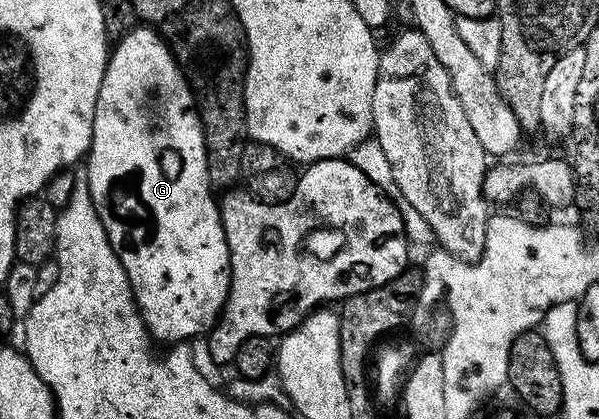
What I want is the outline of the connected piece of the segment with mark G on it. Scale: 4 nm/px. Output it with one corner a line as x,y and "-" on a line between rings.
138,25
122,39
117,40
109,52
104,81
100,85
100,93
96,97
96,109
92,121
92,141
84,160
84,166
88,177
88,189
92,193
96,213
104,225
104,233
108,233
108,241
112,245
112,249
116,253
116,257
120,257
120,265
124,265
124,273
128,273
130,288
134,294
134,300
138,302
138,311
146,322
146,330
150,332
151,340
157,341
159,344
162,342
166,343
165,345
173,345
190,341
195,337
205,336
210,328
218,322
218,316
222,314
222,307
226,304
228,297
230,254
222,228
220,203
210,186
206,152
206,132
202,129
202,116
198,112
186,72
182,70
182,66
175,59
169,43
153,27

